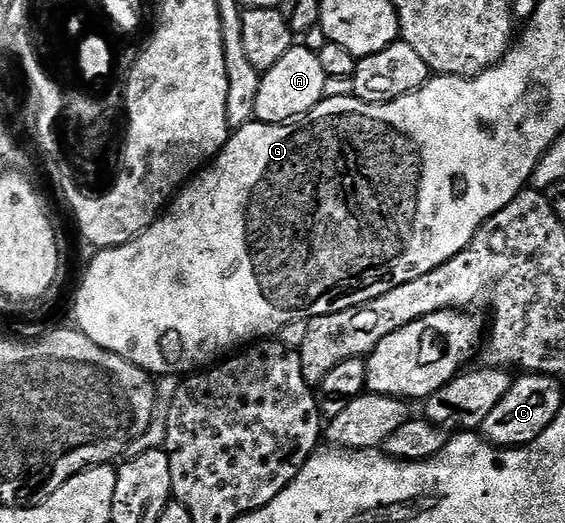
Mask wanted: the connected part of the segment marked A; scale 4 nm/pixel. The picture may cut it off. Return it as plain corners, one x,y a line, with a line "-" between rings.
302,45
292,46
278,65
261,74
258,101
254,101
256,119
261,123
291,123
307,117
325,98
324,86
328,79
328,75
322,73
322,61
318,61
315,51

